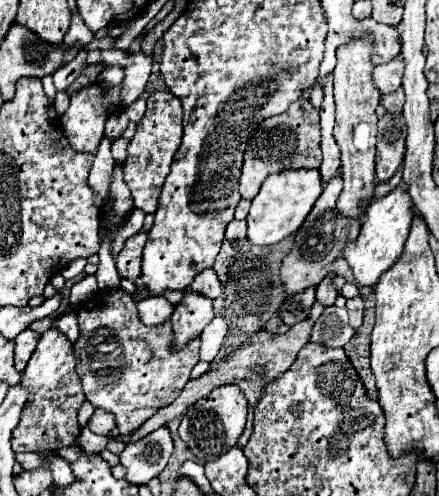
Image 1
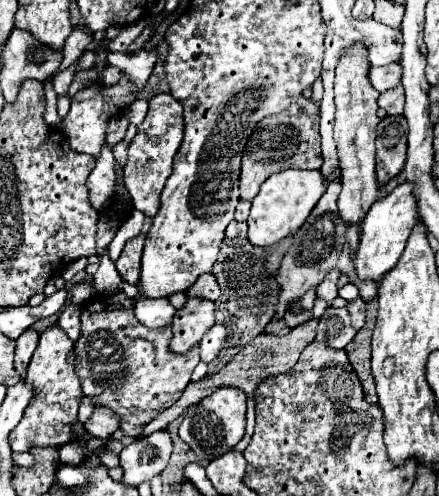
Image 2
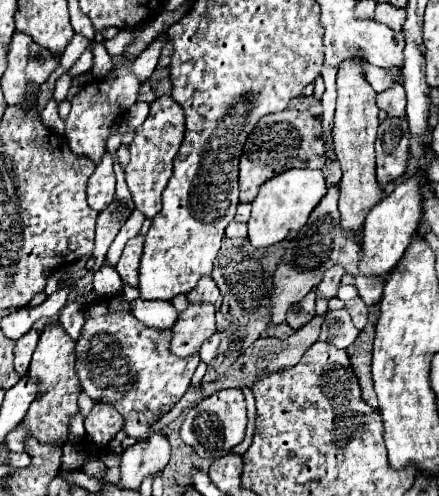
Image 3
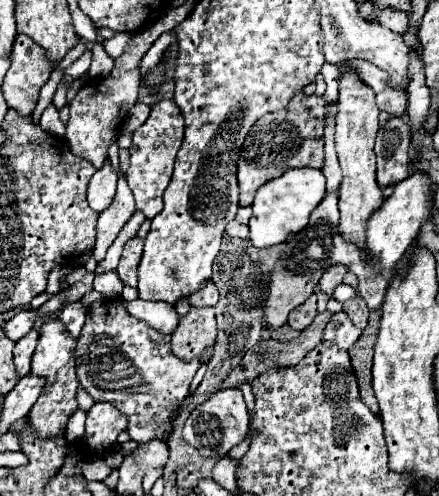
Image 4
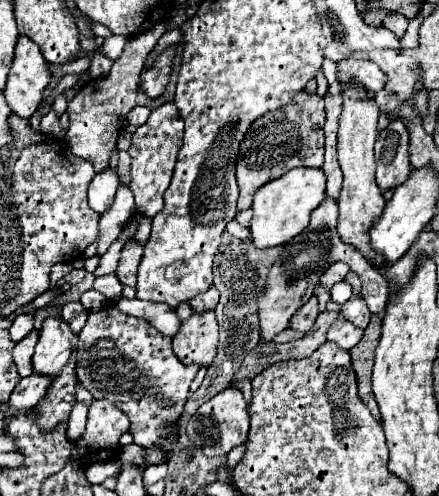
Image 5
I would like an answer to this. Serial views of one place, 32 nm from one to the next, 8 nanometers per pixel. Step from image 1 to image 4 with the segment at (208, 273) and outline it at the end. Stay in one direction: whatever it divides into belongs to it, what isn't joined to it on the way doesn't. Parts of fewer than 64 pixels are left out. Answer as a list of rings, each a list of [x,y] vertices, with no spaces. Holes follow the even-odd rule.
[[[212,280],[204,282],[204,288],[200,292],[194,292],[194,296],[188,296],[188,302],[192,306],[214,306],[218,302],[218,288]]]

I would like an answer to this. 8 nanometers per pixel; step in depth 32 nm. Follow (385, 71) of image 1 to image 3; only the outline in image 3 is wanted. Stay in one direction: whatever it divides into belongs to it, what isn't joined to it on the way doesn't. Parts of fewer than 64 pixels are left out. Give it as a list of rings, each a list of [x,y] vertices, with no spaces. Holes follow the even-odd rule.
[[[366,64],[366,80],[372,84],[376,92],[384,92],[390,86],[400,82],[400,68],[378,68],[372,64]]]

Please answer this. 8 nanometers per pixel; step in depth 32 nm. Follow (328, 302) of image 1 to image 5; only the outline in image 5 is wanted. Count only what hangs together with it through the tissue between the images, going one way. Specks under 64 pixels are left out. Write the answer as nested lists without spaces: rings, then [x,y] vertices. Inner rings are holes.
[[[336,262],[336,264],[332,264],[332,266],[322,274],[320,284],[322,284],[326,290],[332,290],[332,286],[334,286],[334,284],[338,284],[338,282],[342,282],[342,280],[344,280],[344,276],[346,276],[348,272],[350,272],[350,268],[348,268],[346,264]]]

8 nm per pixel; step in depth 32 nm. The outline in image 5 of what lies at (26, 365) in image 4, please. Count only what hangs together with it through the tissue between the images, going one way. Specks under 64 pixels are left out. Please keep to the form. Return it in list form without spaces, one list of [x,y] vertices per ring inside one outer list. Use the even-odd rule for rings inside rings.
[[[32,330],[26,338],[22,338],[14,346],[14,364],[16,364],[20,376],[32,374],[32,354],[34,354],[36,342],[38,342],[38,330]]]

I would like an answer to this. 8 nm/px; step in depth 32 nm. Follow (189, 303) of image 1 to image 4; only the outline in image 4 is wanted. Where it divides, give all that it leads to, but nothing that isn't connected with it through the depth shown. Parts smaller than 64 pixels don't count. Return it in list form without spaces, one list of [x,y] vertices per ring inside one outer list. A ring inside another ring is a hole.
[[[190,308],[172,332],[172,352],[182,360],[202,358],[204,348],[214,342],[216,334],[214,308]]]

